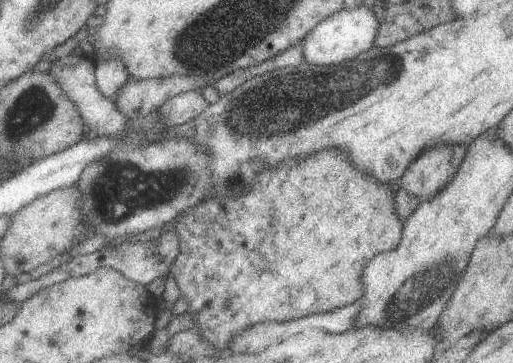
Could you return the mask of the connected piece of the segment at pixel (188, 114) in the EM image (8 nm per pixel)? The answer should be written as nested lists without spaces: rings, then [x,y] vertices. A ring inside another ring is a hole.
[[[199,90],[178,94],[163,104],[163,116],[167,124],[179,126],[186,122],[195,120],[201,116],[211,103],[199,92]]]

